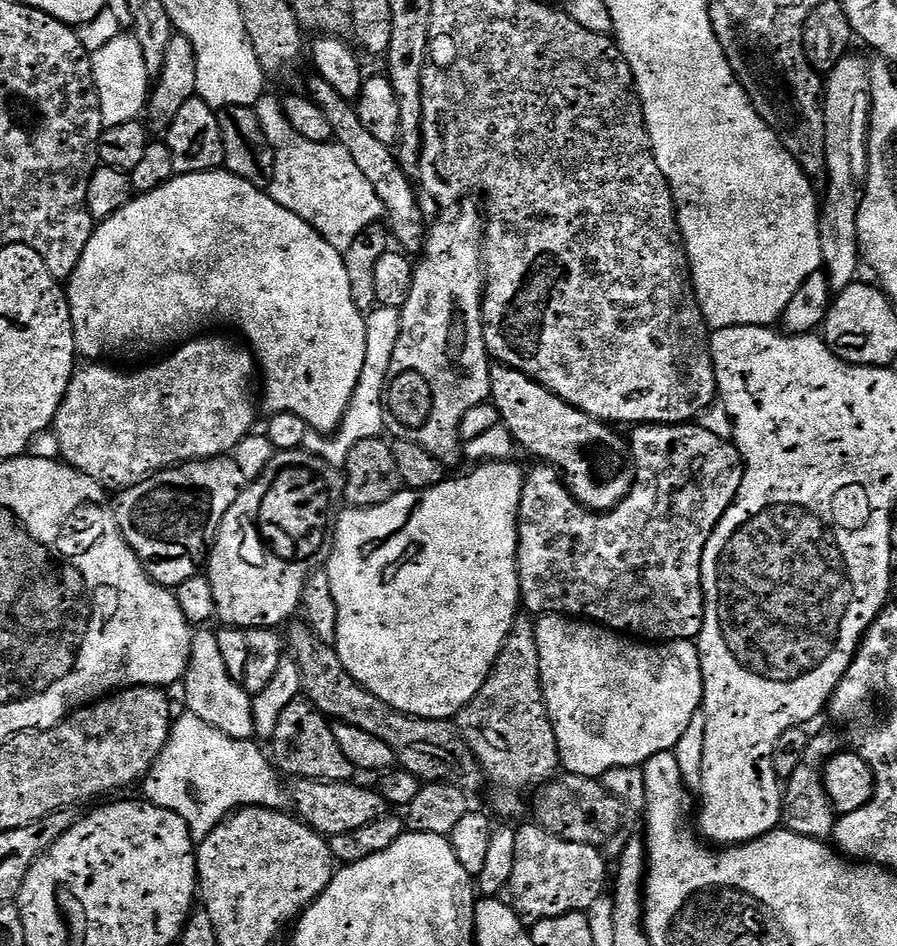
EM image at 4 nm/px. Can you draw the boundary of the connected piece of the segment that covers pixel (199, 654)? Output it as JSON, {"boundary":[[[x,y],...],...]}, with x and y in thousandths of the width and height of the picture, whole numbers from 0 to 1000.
{"boundary":[[[220,667],[215,671],[210,706],[203,720],[204,727],[205,740],[210,743],[208,752],[213,756],[225,759],[225,763],[234,763],[239,772],[247,772],[247,776],[262,782],[281,782],[285,778],[281,758],[281,737],[273,729],[271,722],[260,721],[256,717],[240,667]]]}

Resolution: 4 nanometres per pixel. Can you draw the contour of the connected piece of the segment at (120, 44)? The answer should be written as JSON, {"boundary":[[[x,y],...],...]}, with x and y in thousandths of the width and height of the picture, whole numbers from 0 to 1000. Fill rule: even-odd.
{"boundary":[[[132,37],[114,52],[101,56],[101,61],[103,77],[117,132],[132,133],[136,129],[153,126],[162,117],[166,107],[167,81],[163,74],[163,61],[158,61],[158,49],[154,49],[151,38]]]}

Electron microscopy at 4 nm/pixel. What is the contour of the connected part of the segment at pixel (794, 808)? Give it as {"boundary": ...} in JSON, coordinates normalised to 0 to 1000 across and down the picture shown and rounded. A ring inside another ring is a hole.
{"boundary":[[[928,774],[904,779],[896,802],[876,823],[876,832],[872,837],[872,871],[877,878],[916,889],[922,889],[931,881],[934,859],[925,848],[923,836],[919,833],[916,813],[928,799],[938,794],[938,791],[935,780]]]}

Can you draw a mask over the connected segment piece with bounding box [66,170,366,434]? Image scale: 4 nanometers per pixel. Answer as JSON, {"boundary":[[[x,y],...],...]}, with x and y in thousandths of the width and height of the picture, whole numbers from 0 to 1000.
{"boundary":[[[253,180],[195,185],[176,201],[153,206],[122,233],[110,234],[91,268],[89,281],[82,285],[79,296],[75,297],[74,308],[80,329],[85,371],[98,383],[110,382],[115,377],[111,375],[119,368],[143,368],[146,364],[152,368],[178,368],[182,364],[200,366],[232,349],[226,347],[235,342],[245,342],[249,338],[260,342],[273,355],[271,358],[275,367],[283,373],[289,396],[294,396],[294,427],[300,431],[298,434],[303,438],[332,438],[332,442],[340,444],[350,457],[369,459],[386,443],[399,400],[404,395],[404,387],[408,383],[408,334],[399,328],[390,311],[390,294],[386,290],[382,265],[368,260],[368,256],[363,256],[363,252],[359,252],[359,247],[355,247],[355,243],[350,243],[350,239],[341,236],[336,228],[310,218],[310,214],[305,214],[305,209],[295,200],[285,199]]]}

